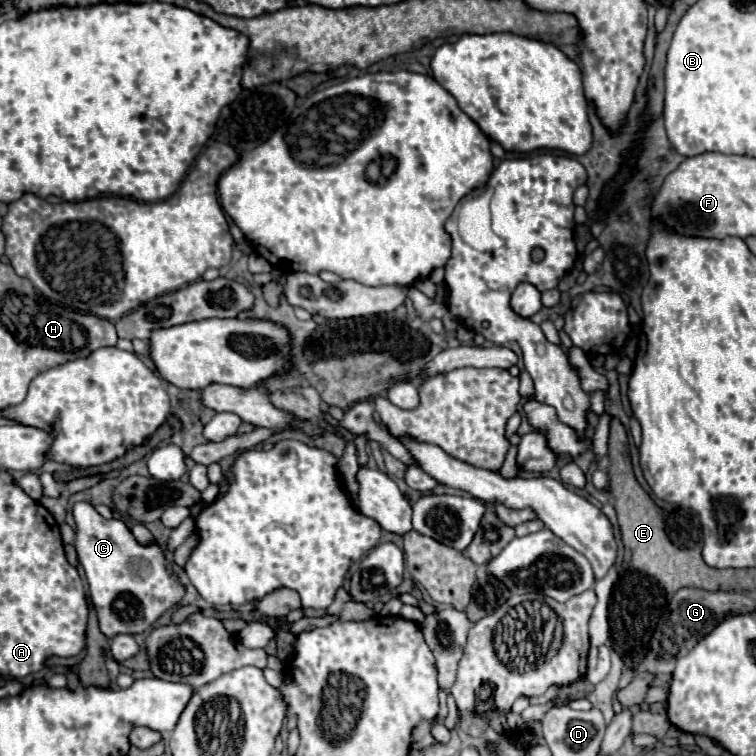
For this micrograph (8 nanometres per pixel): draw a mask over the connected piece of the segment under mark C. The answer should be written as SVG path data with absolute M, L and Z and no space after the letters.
M88 502L74 504L74 520L76 520L76 542L74 542L74 546L78 552L80 564L86 572L88 590L90 590L90 596L92 596L92 602L96 606L98 620L100 620L100 630L108 640L112 636L118 636L118 634L142 634L142 632L146 632L148 628L152 628L152 624L166 610L170 610L172 606L178 606L182 602L184 586L178 580L178 576L168 570L164 548L160 546L160 542L156 538L150 544L140 544L122 520L102 518L94 510L94 506Z

